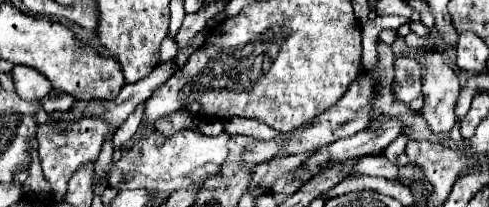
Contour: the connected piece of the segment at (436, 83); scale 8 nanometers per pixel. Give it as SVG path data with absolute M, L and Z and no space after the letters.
M434 48L424 54L424 96L426 104L422 116L426 118L432 134L438 140L448 140L450 130L456 124L454 106L460 92L460 82L454 70L444 62L442 54Z

